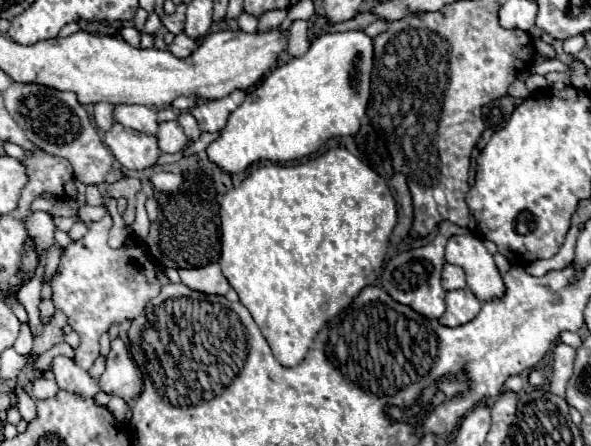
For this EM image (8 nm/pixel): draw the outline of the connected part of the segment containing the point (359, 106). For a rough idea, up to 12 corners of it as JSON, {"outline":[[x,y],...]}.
{"outline":[[317,36],[231,112],[207,158],[293,162],[366,120],[373,42]]}

